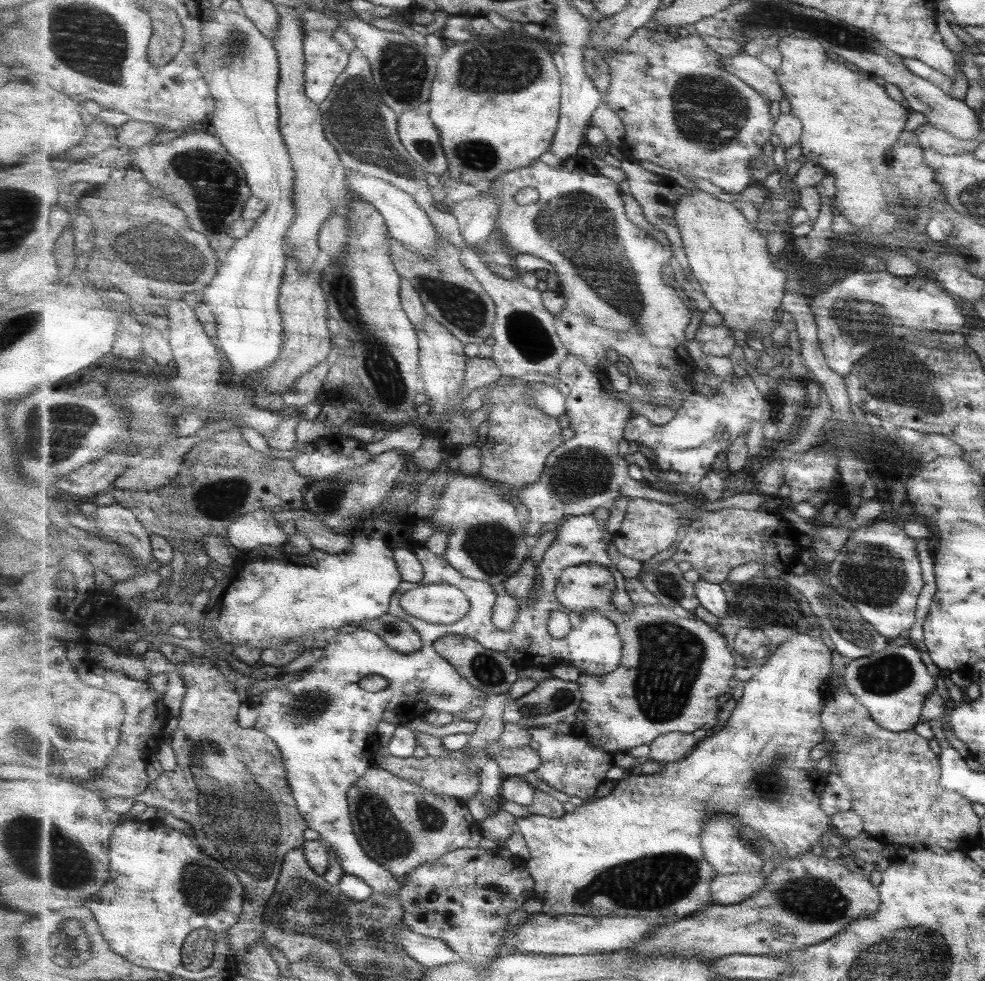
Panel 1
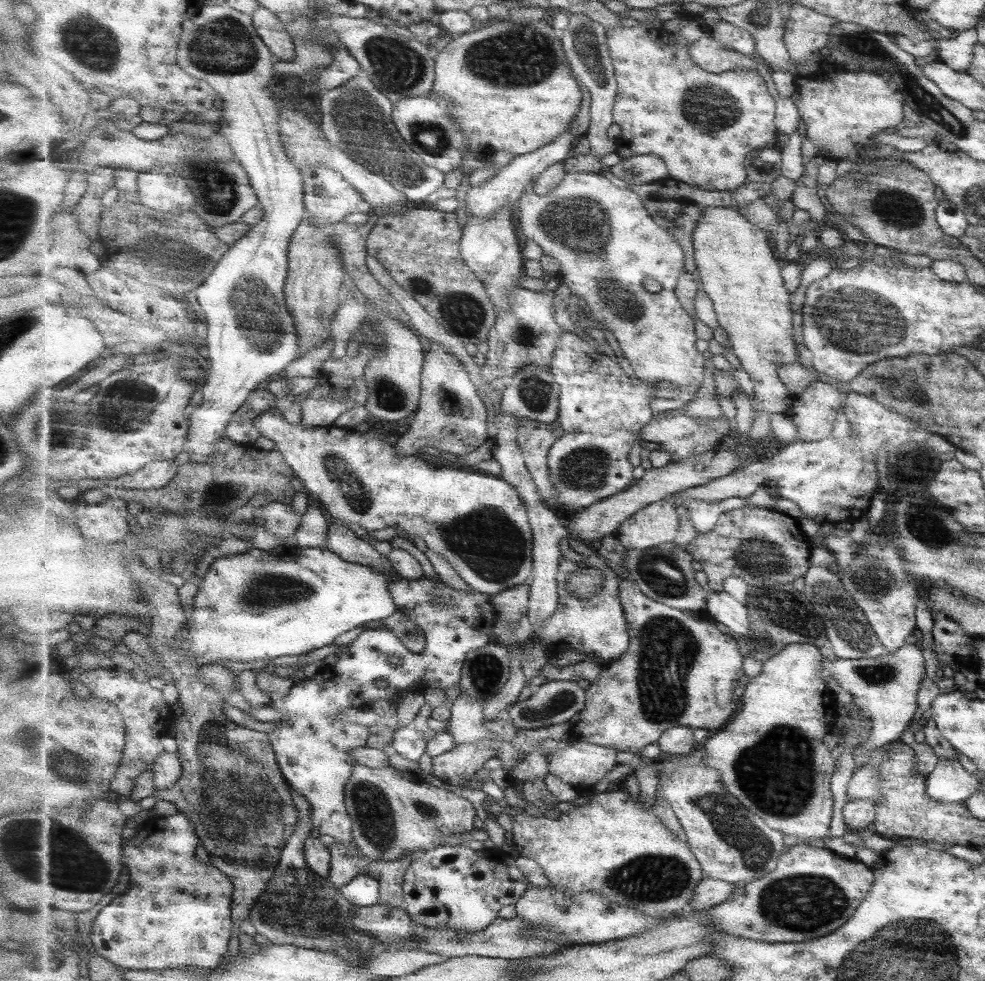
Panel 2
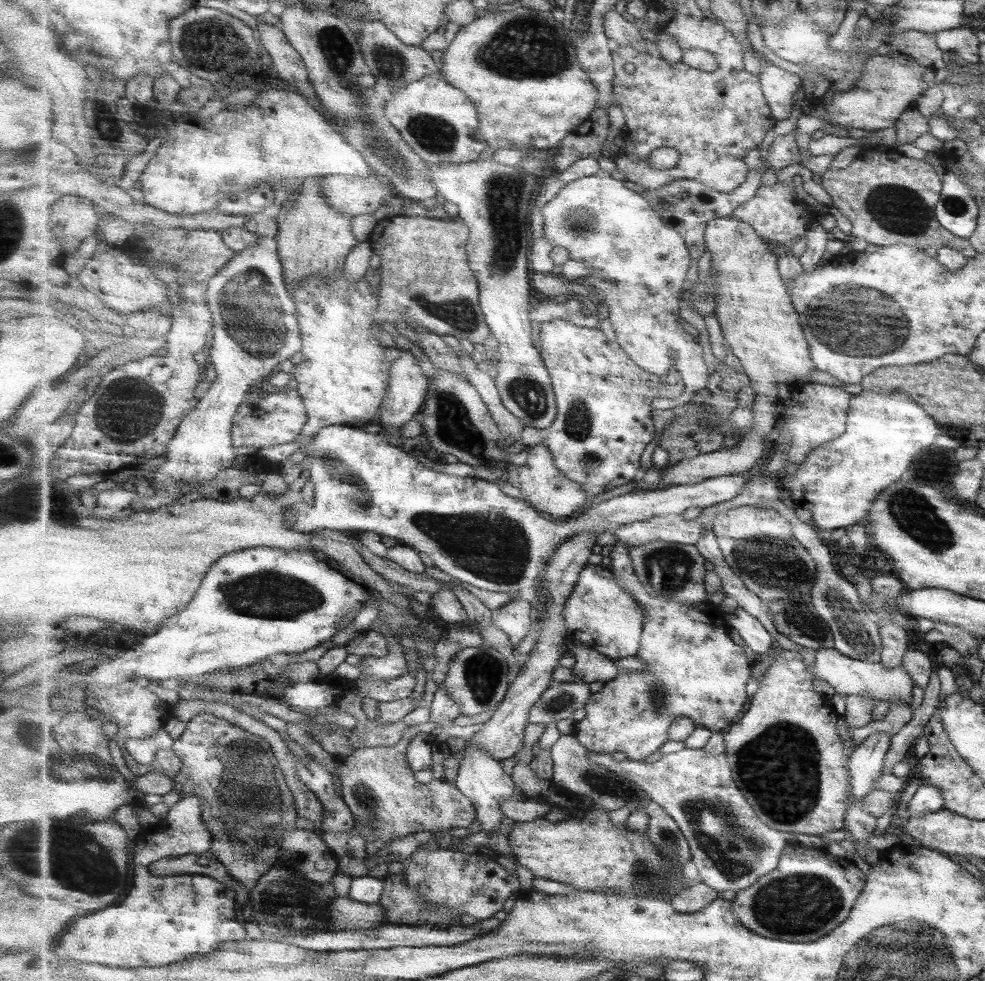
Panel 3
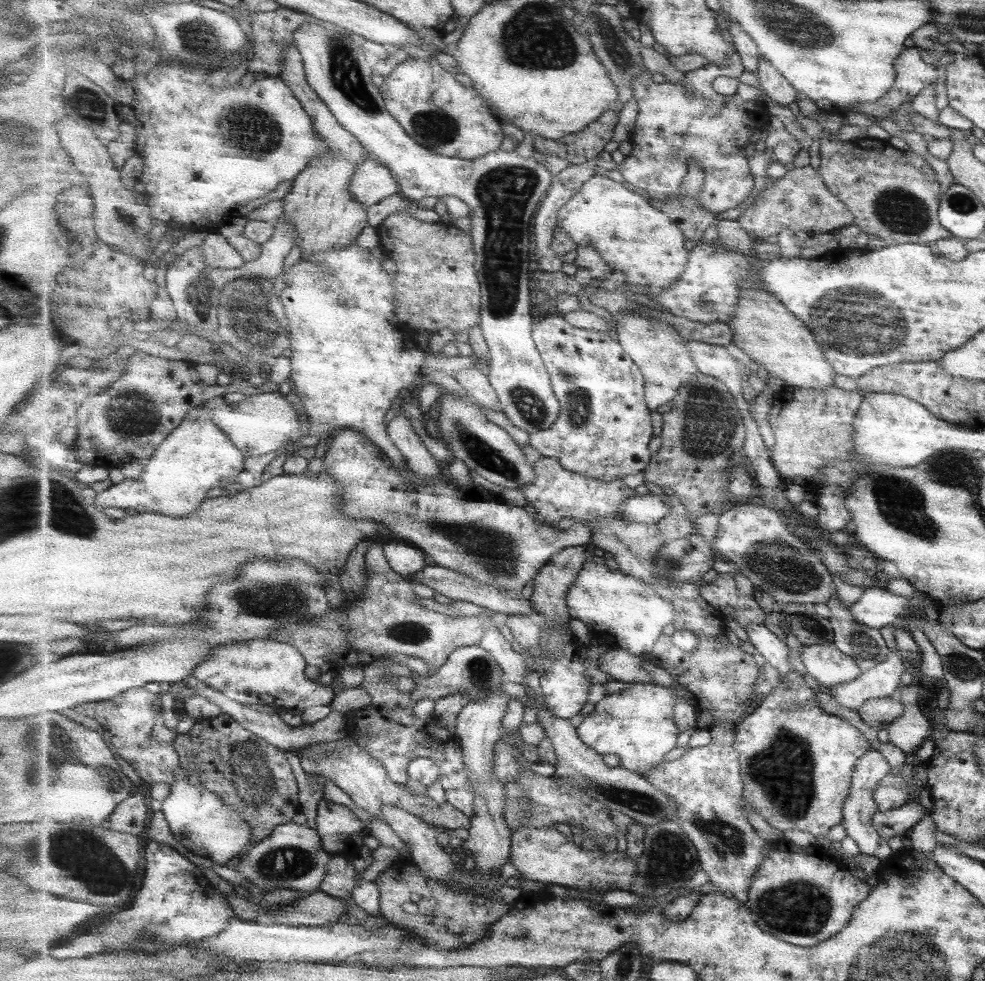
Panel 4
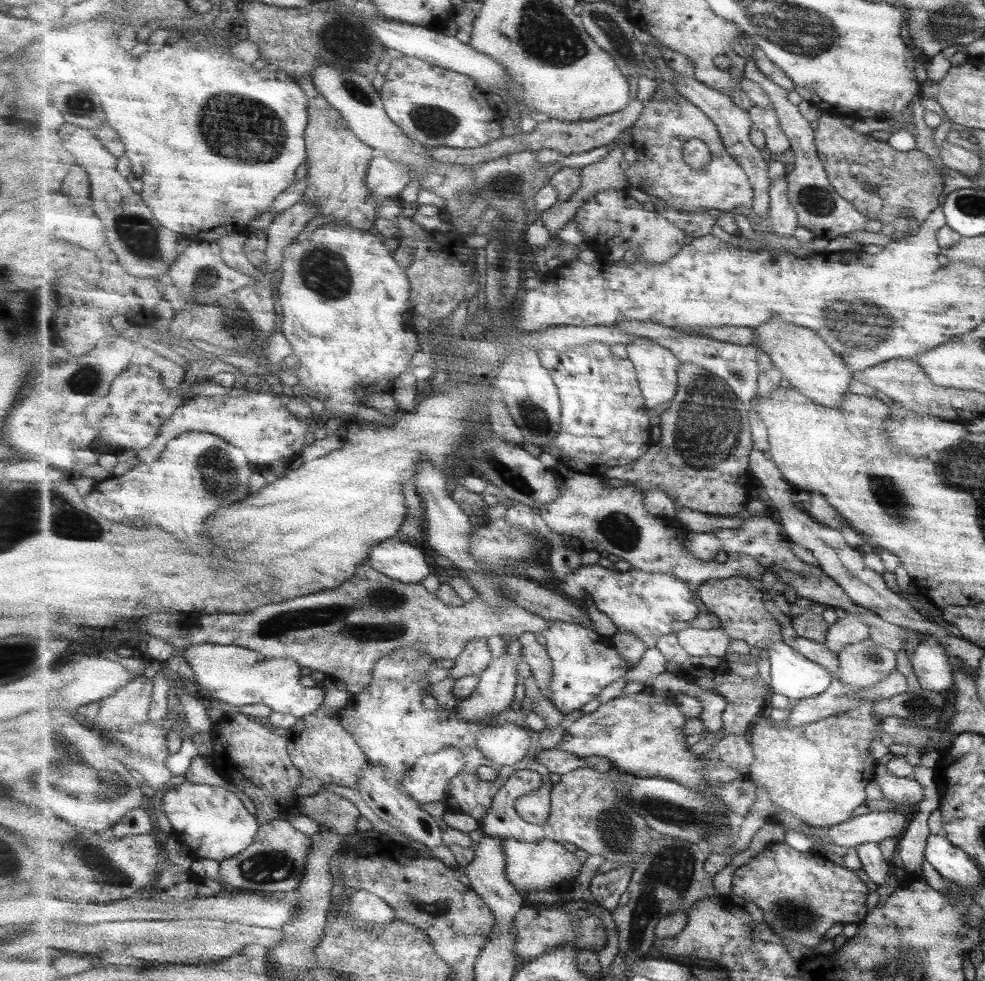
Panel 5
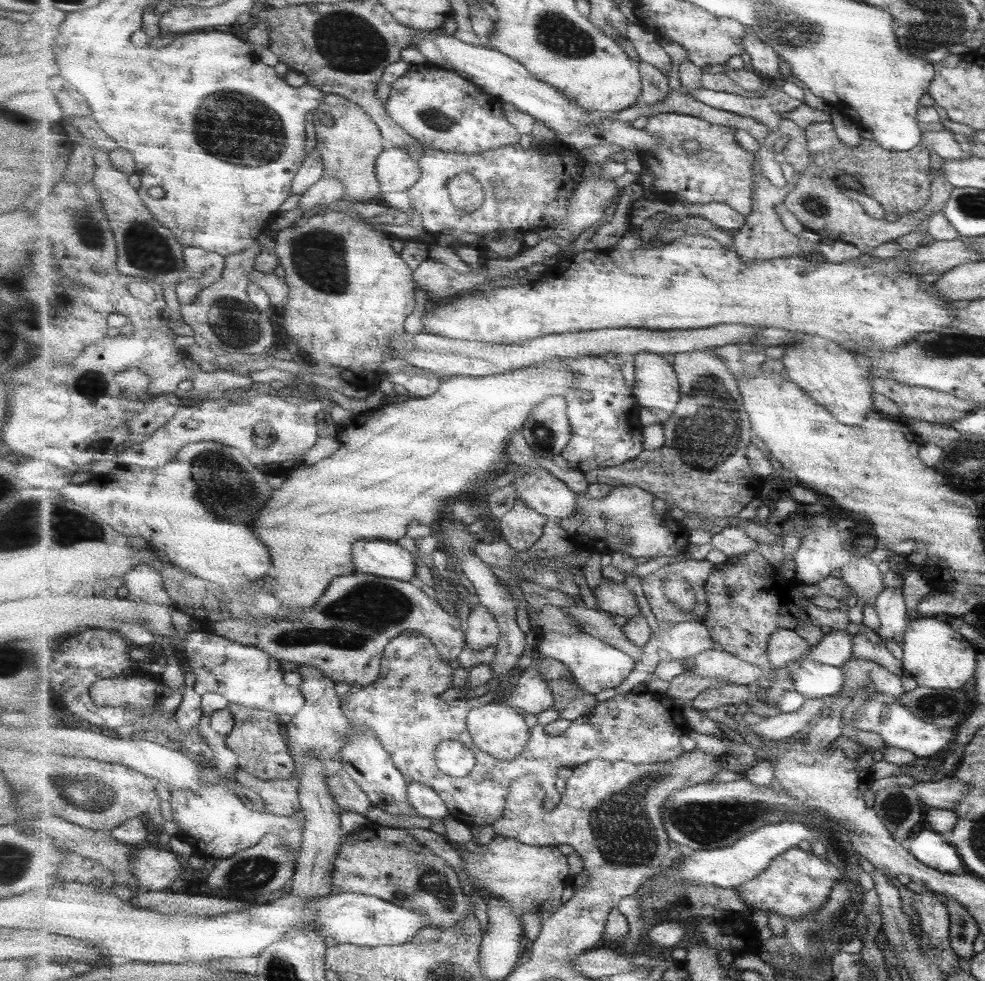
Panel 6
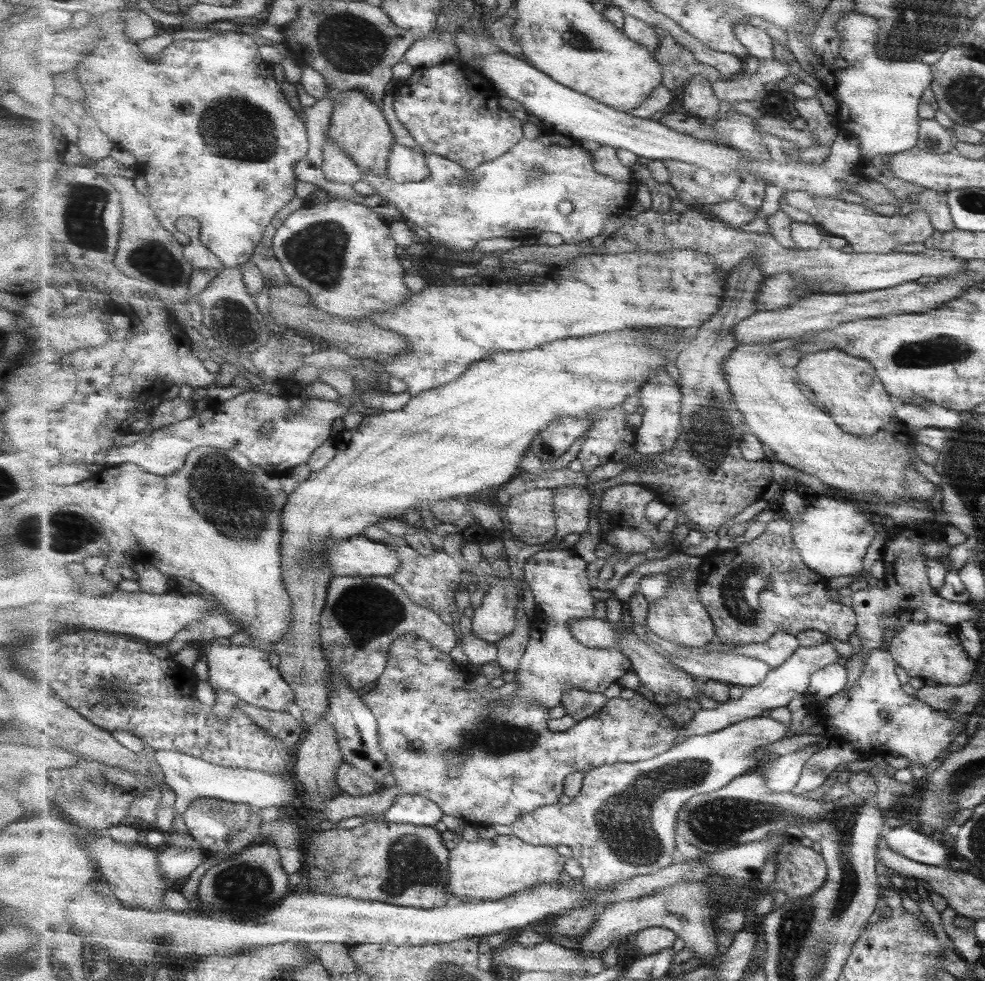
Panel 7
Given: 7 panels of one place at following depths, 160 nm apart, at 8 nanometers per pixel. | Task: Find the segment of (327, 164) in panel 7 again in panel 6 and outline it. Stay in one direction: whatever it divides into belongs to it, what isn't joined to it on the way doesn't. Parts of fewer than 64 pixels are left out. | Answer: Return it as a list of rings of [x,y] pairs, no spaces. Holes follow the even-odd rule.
[[[324,175],[315,185],[311,186],[307,192],[300,195],[298,208],[304,215],[310,210],[315,210],[318,206],[333,204],[345,196],[344,186],[339,179]]]

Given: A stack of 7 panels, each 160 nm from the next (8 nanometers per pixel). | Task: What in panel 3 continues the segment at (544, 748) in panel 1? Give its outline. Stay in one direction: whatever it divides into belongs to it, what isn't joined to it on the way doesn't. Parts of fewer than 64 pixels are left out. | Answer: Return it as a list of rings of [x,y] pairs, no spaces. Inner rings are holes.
[[[684,747],[680,751],[667,753],[651,763],[635,761],[629,758],[617,762],[611,753],[588,752],[588,758],[607,770],[632,779],[651,796],[653,802],[662,806],[679,825],[691,847],[692,862],[696,865],[701,882],[708,884],[720,893],[733,890],[736,893],[755,885],[761,877],[772,873],[779,865],[781,855],[794,833],[777,830],[765,824],[754,806],[745,799],[740,786],[733,778],[732,766],[729,766],[728,755],[707,754],[703,748]]]

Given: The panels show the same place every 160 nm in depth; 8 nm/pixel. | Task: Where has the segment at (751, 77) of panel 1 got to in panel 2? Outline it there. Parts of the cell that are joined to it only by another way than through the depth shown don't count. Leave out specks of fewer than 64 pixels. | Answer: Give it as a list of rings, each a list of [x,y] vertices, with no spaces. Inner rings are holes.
[[[704,34],[699,40],[688,44],[688,47],[689,54],[697,66],[711,73],[723,73],[735,69],[757,71],[759,66],[758,58],[753,60],[733,50],[727,50],[711,34]]]

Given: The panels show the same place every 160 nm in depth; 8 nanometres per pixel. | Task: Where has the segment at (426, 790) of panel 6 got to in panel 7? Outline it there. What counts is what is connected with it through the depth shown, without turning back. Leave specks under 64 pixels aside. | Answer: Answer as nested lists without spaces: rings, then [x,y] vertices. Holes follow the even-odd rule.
[[[401,794],[387,812],[381,814],[384,820],[417,826],[433,826],[441,822],[444,810],[421,794]]]

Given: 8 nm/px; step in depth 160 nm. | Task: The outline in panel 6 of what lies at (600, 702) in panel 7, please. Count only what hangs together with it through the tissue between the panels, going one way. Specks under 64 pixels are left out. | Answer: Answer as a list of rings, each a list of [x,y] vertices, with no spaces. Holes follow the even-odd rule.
[[[539,658],[539,667],[555,698],[552,708],[557,710],[561,719],[577,720],[591,713],[599,704],[595,695],[587,694],[577,686],[563,662]]]

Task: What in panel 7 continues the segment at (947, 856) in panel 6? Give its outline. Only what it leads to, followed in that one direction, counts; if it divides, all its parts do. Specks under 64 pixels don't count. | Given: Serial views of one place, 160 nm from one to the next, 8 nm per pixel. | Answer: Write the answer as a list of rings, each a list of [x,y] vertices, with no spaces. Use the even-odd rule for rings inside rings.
[[[910,825],[891,829],[884,839],[894,851],[915,862],[942,867],[949,862],[947,849],[939,840],[921,834]]]

